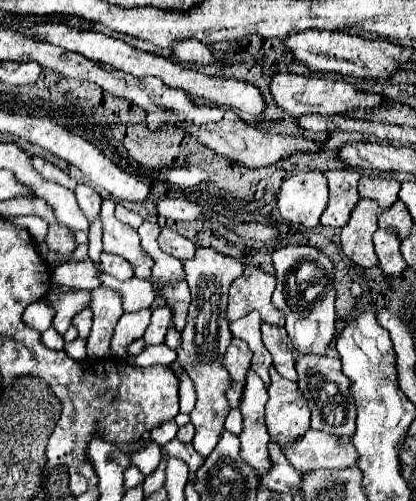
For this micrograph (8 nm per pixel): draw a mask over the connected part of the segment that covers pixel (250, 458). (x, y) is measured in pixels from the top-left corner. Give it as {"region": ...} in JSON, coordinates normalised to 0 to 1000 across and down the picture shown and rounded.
{"region":[[[601,737],[591,749],[591,772],[577,804],[577,820],[587,828],[587,856],[572,872],[582,888],[577,896],[582,916],[591,916],[591,924],[625,944],[649,932],[649,912],[639,892],[649,868],[639,868],[639,840],[635,840],[639,796],[644,796],[639,768],[620,752],[620,745]]]}

